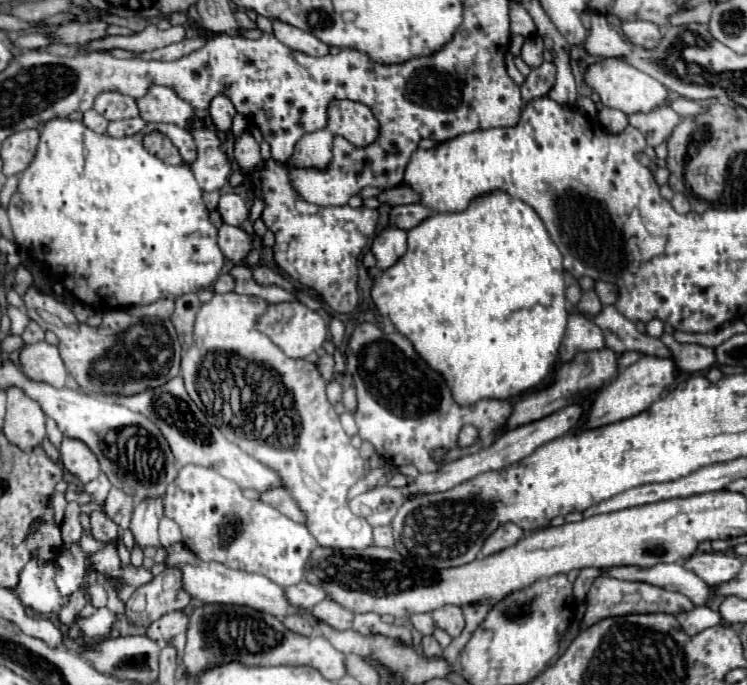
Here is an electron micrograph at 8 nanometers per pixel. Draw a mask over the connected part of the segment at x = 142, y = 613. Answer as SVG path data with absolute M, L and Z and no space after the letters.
M169 568L159 576L159 588L149 590L149 596L145 600L145 586L139 586L135 594L125 602L127 606L127 618L135 626L147 626L155 620L159 620L163 614L173 610L183 610L189 606L191 596L181 586L183 574L177 568Z

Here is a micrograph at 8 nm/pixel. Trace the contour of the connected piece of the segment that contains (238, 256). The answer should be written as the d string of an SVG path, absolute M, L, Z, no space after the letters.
M223 224L217 234L217 244L227 260L231 260L233 264L241 264L243 258L249 254L249 250L261 244L261 240L257 240L255 236L251 238L247 232L243 232L237 226Z

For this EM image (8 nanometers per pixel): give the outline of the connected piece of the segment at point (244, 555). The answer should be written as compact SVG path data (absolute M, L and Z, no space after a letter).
M183 466L177 478L169 484L165 492L165 516L175 520L183 534L183 544L205 562L221 562L233 570L263 574L281 586L295 586L305 576L305 564L311 552L319 546L311 536L307 526L291 522L273 506L263 504L261 500L249 500L241 494L235 482L223 478L215 468L205 466Z

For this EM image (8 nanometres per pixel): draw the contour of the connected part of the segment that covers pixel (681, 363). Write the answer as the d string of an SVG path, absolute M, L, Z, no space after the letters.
M663 334L661 342L665 346L671 346L675 368L679 374L705 372L715 364L715 356L711 354L713 348L705 348L699 344L679 344L671 334Z

